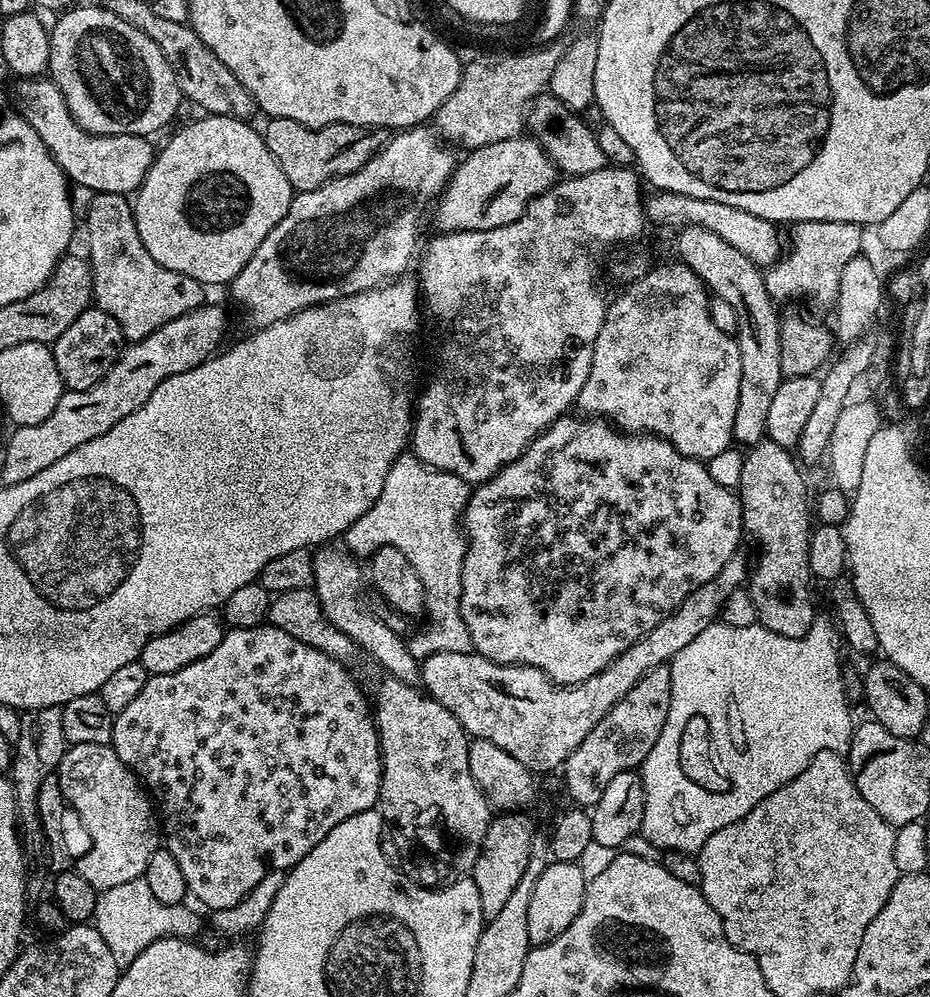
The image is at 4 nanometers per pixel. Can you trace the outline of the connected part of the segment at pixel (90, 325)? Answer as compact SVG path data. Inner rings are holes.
M89 306L85 312L78 314L78 318L74 318L74 323L56 339L55 344L51 345L58 374L69 392L90 390L90 386L102 382L102 378L106 378L114 362L118 362L125 347L126 341L118 322L114 322L110 314L95 306Z

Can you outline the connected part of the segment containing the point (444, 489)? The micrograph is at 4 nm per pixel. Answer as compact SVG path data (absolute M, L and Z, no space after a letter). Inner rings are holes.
M402 454L390 466L390 474L386 474L386 486L382 486L382 494L378 494L378 502L362 514L345 530L342 544L352 556L356 558L371 558L382 546L394 546L396 550L402 550L418 573L418 578L424 580L424 593L426 602L424 610L427 619L432 619L432 625L421 636L416 636L407 641L410 654L419 662L423 662L430 654L439 652L453 652L462 654L473 651L470 630L466 630L466 622L460 613L460 598L462 596L462 566L464 555L468 552L466 533L462 527L464 508L468 504L470 486L458 474L443 472L437 468L431 468L419 458L411 454Z

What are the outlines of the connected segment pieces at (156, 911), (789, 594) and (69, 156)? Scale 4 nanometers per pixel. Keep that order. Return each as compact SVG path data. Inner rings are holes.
M142 878L122 882L122 886L105 888L97 895L94 927L102 934L102 942L106 942L110 954L114 954L114 962L123 970L142 954L142 950L167 936L196 938L200 932L200 916L188 907L187 903L166 906L166 902L158 902Z
M765 438L751 445L745 452L748 453L740 464L740 509L745 533L749 537L752 535L753 542L760 547L756 560L754 556L746 589L753 599L758 622L763 628L786 638L802 638L818 619L818 612L812 605L811 584L814 584L814 577L810 570L810 538L814 527L814 512L810 507L808 484L800 473L801 465L797 457L789 449L778 446L778 442Z
M30 76L17 79L15 83L16 89L11 89L10 100L16 113L34 126L34 134L42 138L46 150L50 150L73 185L89 188L93 194L109 192L119 196L135 193L139 189L156 160L157 149L152 148L153 141L149 137L134 134L92 136L76 125L62 90L58 90L52 79Z

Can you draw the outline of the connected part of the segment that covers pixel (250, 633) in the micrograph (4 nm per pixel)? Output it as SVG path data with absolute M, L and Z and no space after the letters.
M265 622L257 628L225 631L222 642L218 642L218 647L210 650L206 658L198 658L198 662L190 662L190 666L182 666L182 670L174 674L149 676L134 702L130 702L126 710L115 713L110 746L150 793L162 821L163 847L168 848L178 861L193 901L201 900L208 910L217 912L238 906L238 902L242 902L242 898L246 898L246 894L250 894L250 890L254 890L268 872L287 873L299 860L306 858L306 854L310 854L310 850L314 850L314 846L318 846L318 842L322 842L322 838L326 838L338 822L346 822L346 818L362 814L362 810L377 807L382 762L374 708L369 697L368 700L364 697L359 682L348 672L351 671L345 665L322 654L322 650L314 650L314 646L306 646L306 642L290 638L286 630L278 630Z

